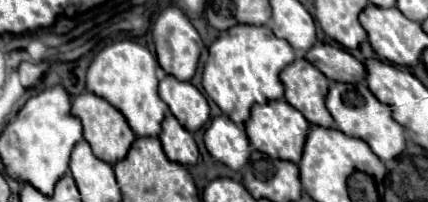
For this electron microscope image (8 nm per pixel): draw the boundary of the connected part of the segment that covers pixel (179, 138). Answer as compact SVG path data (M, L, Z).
M167 111L165 119L163 119L163 129L159 133L159 139L163 143L165 155L181 165L189 165L195 163L199 157L197 145L191 137L191 133L179 125L179 121Z

